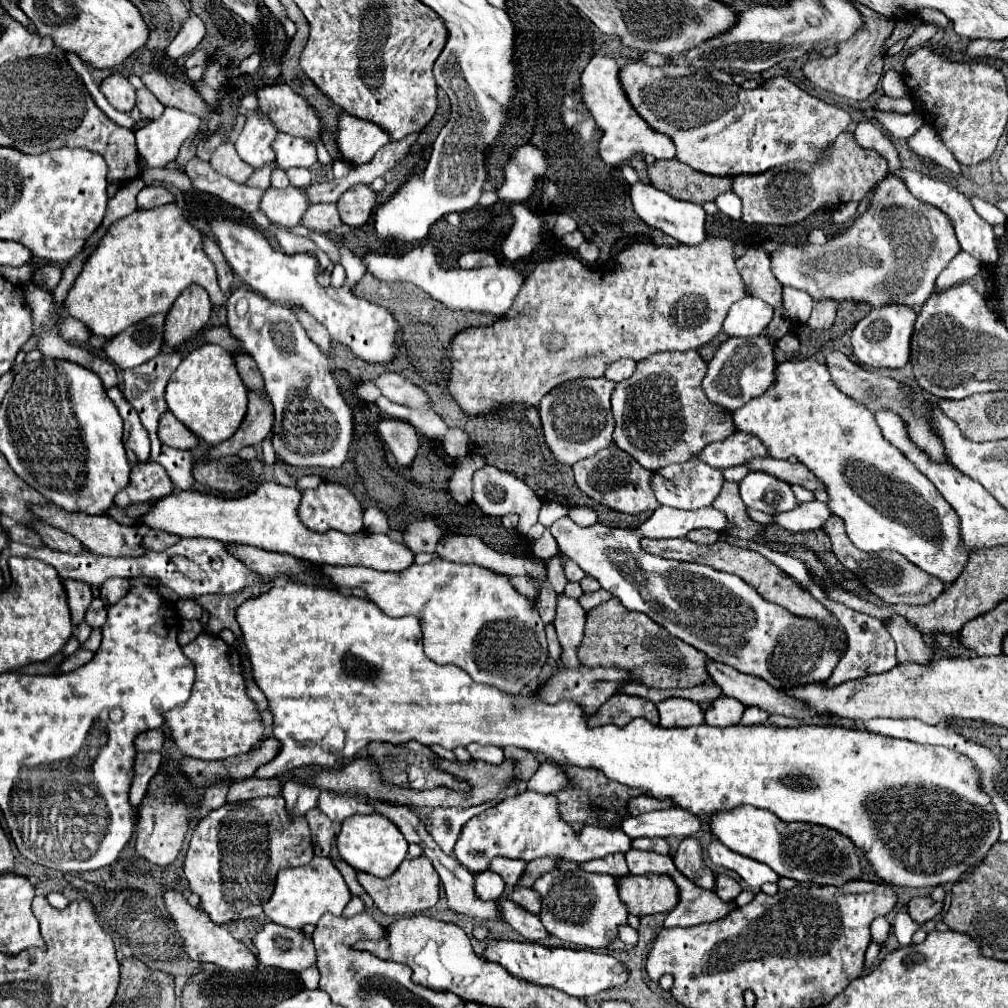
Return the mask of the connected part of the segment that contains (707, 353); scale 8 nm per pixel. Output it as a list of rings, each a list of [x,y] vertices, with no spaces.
[[[721,333],[721,335],[717,335],[717,337],[713,337],[713,339],[711,339],[711,341],[707,343],[707,345],[703,345],[703,347],[699,349],[699,353],[701,353],[701,357],[703,357],[703,359],[705,359],[707,363],[711,361],[711,357],[715,355],[715,349],[719,347],[719,343],[721,343],[721,339],[725,339],[725,337],[727,337],[727,335],[723,335],[723,333]]]

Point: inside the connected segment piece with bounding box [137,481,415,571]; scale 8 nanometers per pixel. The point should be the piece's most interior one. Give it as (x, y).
(267, 518)

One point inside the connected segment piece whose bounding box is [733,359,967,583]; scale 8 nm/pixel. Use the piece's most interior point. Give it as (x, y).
(885, 503)

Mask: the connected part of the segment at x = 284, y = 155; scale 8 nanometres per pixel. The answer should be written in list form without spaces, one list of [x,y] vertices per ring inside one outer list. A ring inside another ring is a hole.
[[[277,133],[277,137],[271,143],[275,151],[275,161],[279,169],[287,171],[291,167],[313,167],[317,163],[317,151],[315,145],[303,137],[293,137],[287,133]]]

